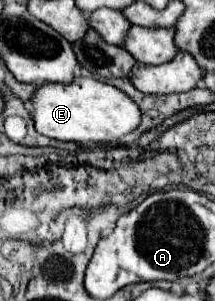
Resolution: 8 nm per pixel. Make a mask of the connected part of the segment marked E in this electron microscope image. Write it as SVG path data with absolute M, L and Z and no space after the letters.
M74 77L72 83L42 83L30 97L34 129L60 141L112 141L134 131L140 123L138 105L114 85L94 77Z

